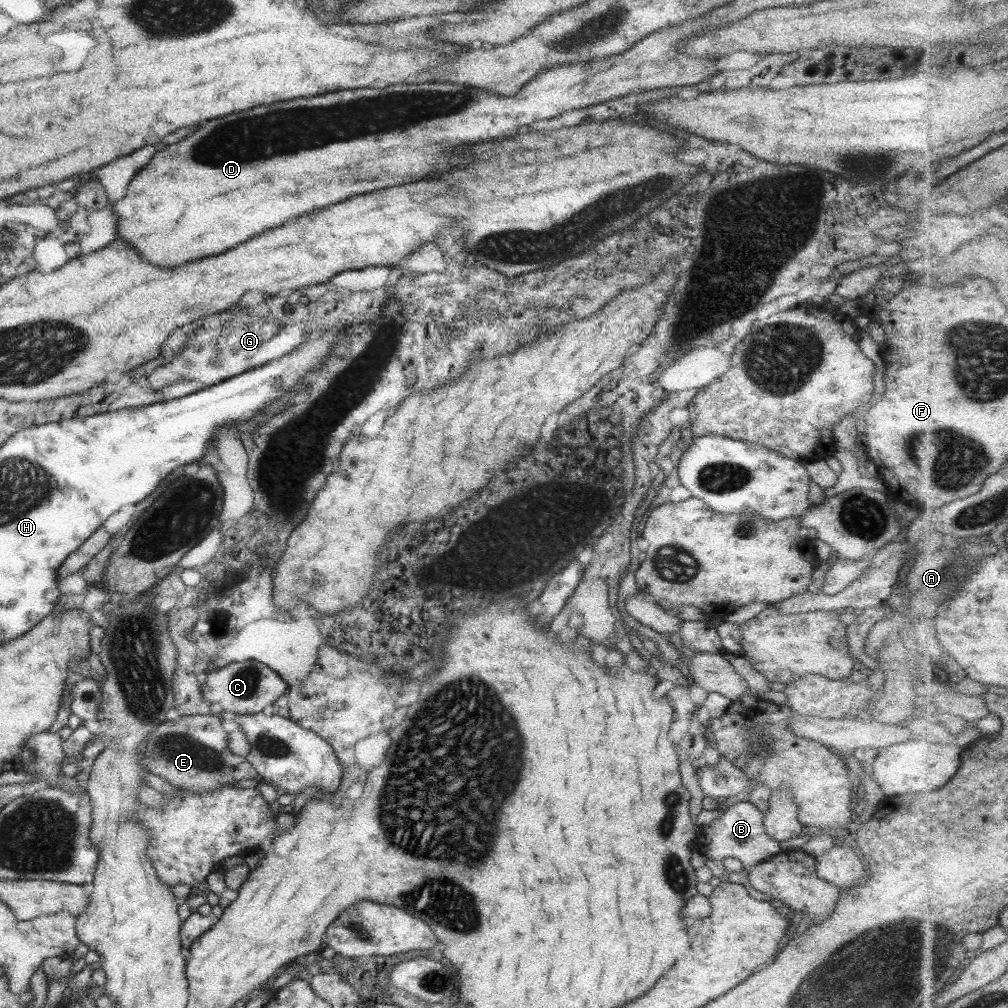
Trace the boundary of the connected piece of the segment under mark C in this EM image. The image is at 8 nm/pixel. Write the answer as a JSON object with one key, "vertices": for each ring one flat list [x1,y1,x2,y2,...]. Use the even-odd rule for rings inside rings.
{"vertices":[[249,659,243,662,231,662,215,670,209,668,208,673,204,674,199,691,205,701,209,704,219,704,223,711,233,712,235,715,255,714,287,693,288,686,283,679,262,662]]}

